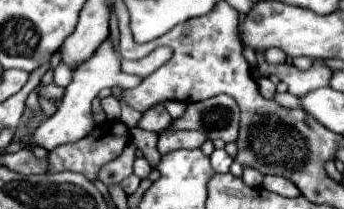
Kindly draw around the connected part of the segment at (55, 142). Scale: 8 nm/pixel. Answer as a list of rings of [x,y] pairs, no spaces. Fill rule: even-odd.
[[[110,37],[102,41],[102,45],[96,49],[96,53],[90,57],[90,61],[84,61],[84,65],[76,67],[72,71],[72,83],[66,87],[66,93],[62,97],[62,103],[56,111],[56,115],[48,117],[42,121],[42,125],[36,129],[32,135],[32,145],[42,147],[46,151],[52,151],[64,143],[78,141],[86,137],[94,129],[94,119],[92,119],[92,101],[98,97],[100,89],[106,87],[120,87],[120,89],[132,89],[136,87],[142,79],[136,75],[126,75],[120,69],[120,53],[114,49],[114,43]]]

